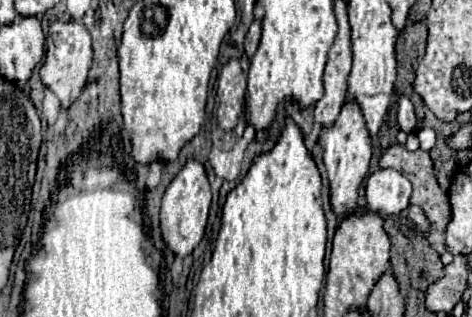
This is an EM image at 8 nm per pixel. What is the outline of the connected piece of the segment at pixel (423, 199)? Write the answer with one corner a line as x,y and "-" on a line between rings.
391,145
391,147
383,153
379,165
381,165
381,167
391,167
391,169
403,173
403,175
413,183
413,205
419,205
419,207
425,211
427,219
431,221
429,245
431,245
439,255
447,253
445,227
447,227
447,223
449,223
449,219
451,219
451,207
449,207
447,193
445,193
445,191
439,187
439,183
437,183
435,169
433,169
433,161
431,161
429,153
423,151
423,149
417,149
415,153
409,153
403,145

